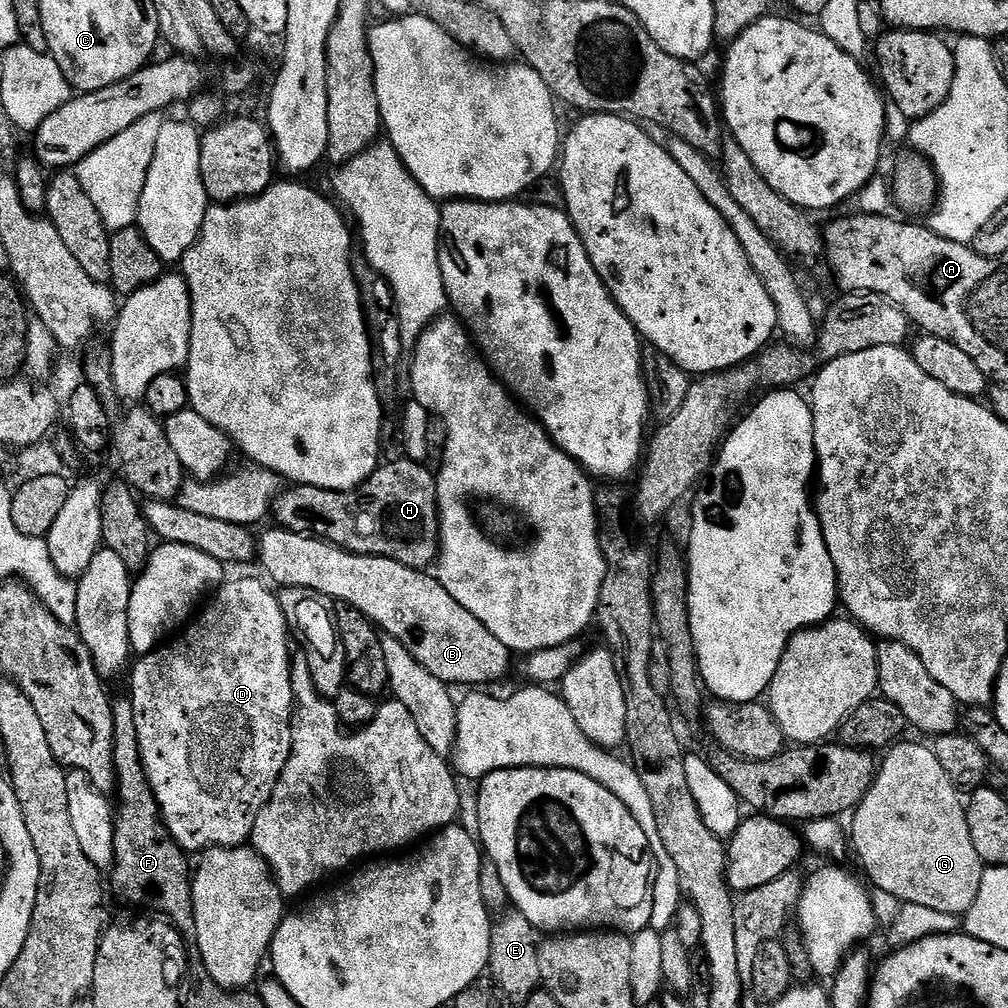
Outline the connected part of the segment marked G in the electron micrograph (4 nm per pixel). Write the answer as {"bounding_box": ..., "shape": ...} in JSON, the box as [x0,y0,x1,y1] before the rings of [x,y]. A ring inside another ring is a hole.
{"bounding_box":[850,747,986,917],"shape":[[[931,747],[924,748],[904,748],[900,752],[900,764],[879,765],[876,781],[870,786],[866,798],[851,813],[852,832],[850,828],[850,844],[854,849],[856,847],[856,856],[860,859],[860,864],[864,867],[864,872],[877,885],[879,891],[890,894],[901,902],[908,904],[914,903],[916,906],[926,906],[927,909],[941,911],[942,914],[952,914],[963,917],[964,913],[974,906],[974,898],[978,898],[978,886],[982,886],[982,874],[986,867],[982,858],[978,858],[978,850],[974,850],[974,838],[970,838],[970,826],[968,825],[968,814],[965,801],[960,801],[961,793],[955,784],[952,783],[950,774],[942,770],[942,765],[938,763],[938,758],[933,754]]]}

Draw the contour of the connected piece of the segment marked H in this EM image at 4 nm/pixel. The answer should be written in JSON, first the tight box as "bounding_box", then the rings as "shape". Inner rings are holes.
{"bounding_box":[270,458,440,570],"shape":[[[407,458],[400,460],[392,460],[381,463],[374,474],[370,474],[370,478],[365,484],[358,488],[352,489],[351,492],[335,492],[334,490],[322,490],[318,486],[306,486],[298,484],[288,486],[281,491],[280,495],[272,502],[270,516],[279,527],[287,528],[289,532],[303,532],[309,536],[315,536],[317,540],[327,540],[328,543],[346,549],[347,552],[353,552],[359,556],[377,556],[378,558],[390,558],[394,562],[398,562],[402,566],[410,566],[421,570],[428,570],[435,565],[440,554],[440,507],[436,505],[436,478],[433,469],[427,463],[412,461]]]}

